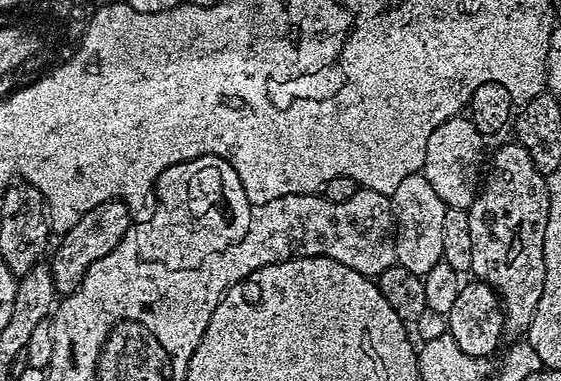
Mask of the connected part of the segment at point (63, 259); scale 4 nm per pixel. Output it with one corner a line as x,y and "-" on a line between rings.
115,199
92,207
92,211
88,211
88,215
84,215
80,219
80,223
76,223
61,234
59,241
62,242
55,247
54,258
49,258
48,261
52,281
58,294
74,293
76,287
80,287
80,283
84,283
84,275
88,271
88,267
92,267
92,263
96,263
96,259
104,259
104,255
116,251
120,242
126,240
126,233
130,230
131,224
128,207
123,201

